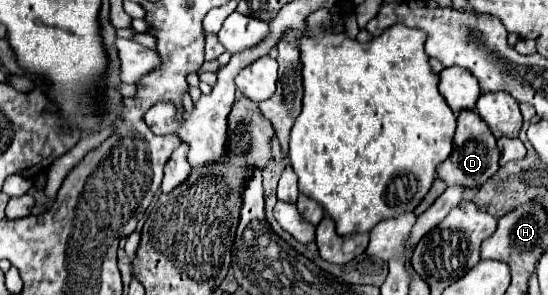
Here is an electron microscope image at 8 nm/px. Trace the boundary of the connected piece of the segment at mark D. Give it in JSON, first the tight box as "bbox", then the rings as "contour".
{"bbox":[436,110,500,188],"contour":[[[462,110],[458,114],[458,126],[454,134],[454,150],[452,154],[438,166],[436,176],[446,182],[446,186],[464,186],[464,188],[476,188],[482,186],[494,172],[498,170],[498,158],[500,152],[496,148],[496,138],[492,136],[488,124],[474,112],[474,110]]]}

